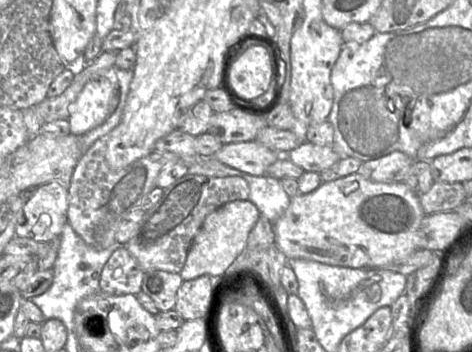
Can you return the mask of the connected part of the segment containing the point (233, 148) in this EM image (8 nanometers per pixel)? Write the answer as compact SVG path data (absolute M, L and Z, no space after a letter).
M257 141L239 142L223 144L222 148L214 154L214 157L221 163L234 169L243 171L250 175L264 176L270 165L277 161L280 156L287 154L279 154L269 148L261 145Z

